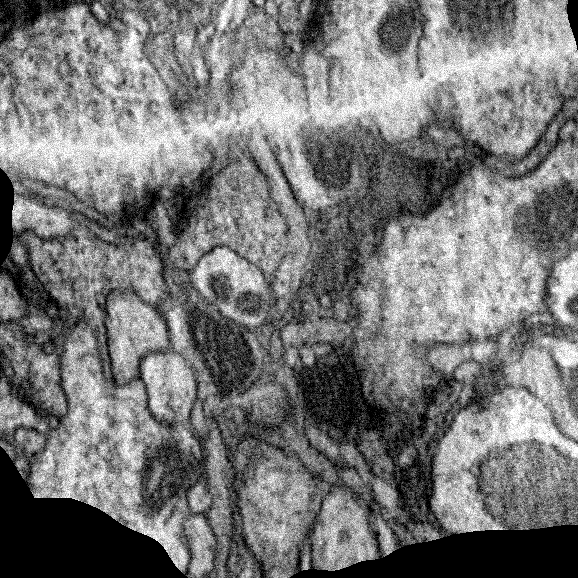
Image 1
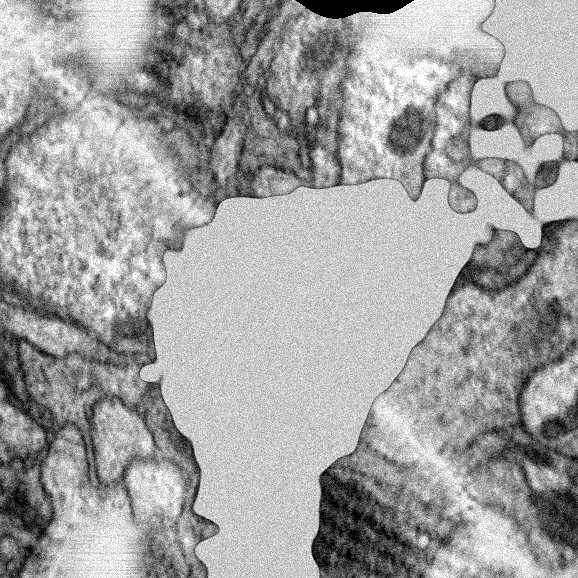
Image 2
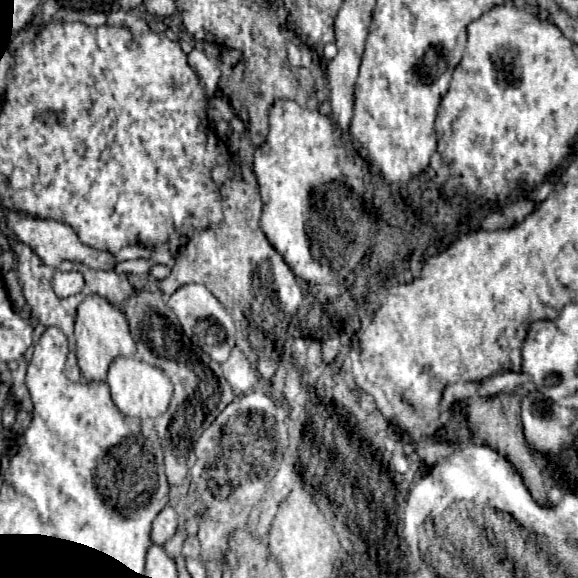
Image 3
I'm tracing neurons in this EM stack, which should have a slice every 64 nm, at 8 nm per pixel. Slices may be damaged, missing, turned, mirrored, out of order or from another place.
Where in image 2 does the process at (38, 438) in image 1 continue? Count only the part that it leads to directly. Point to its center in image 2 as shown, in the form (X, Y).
(8, 549)

